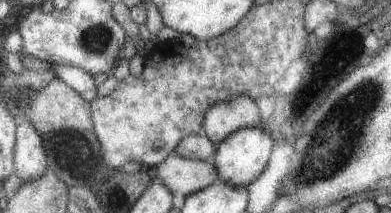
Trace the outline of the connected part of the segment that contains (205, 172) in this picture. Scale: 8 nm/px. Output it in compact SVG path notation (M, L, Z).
M169 154L157 165L154 165L150 173L161 185L164 185L172 194L179 194L187 197L200 189L206 188L212 181L215 181L216 171L214 170L214 155L206 160L192 160L179 157L177 154Z

